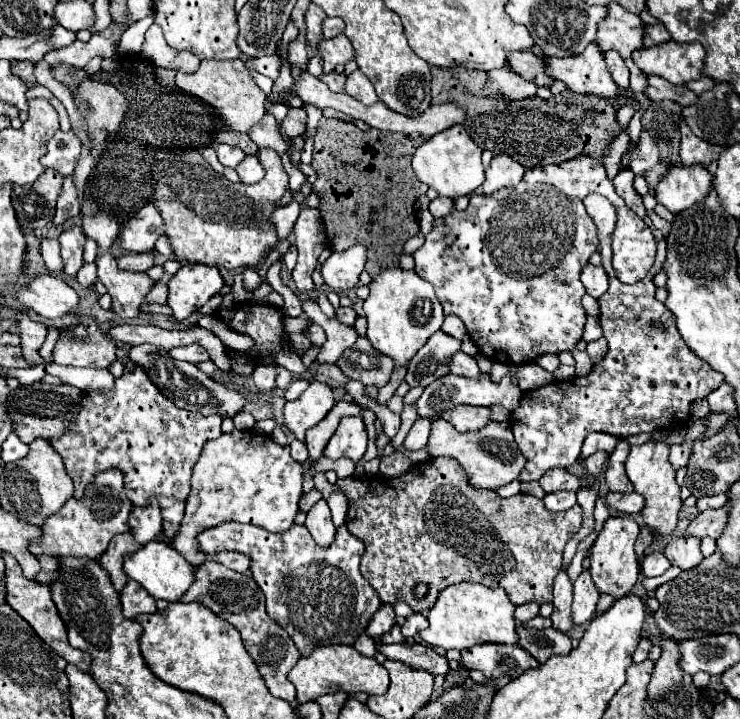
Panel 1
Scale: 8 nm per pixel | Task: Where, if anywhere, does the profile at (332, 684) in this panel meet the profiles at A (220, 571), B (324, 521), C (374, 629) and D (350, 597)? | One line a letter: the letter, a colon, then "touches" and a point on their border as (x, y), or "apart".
A: touches (291, 681)
B: apart
C: apart
D: touches (327, 645)

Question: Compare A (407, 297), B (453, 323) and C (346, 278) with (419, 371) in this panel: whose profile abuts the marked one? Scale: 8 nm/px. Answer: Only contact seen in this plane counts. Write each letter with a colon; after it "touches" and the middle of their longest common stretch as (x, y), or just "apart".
A: touches (422, 346)
B: touches (449, 335)
C: apart

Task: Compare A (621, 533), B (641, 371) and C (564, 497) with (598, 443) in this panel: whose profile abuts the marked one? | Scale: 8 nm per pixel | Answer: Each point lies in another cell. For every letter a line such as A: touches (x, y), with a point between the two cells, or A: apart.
A: apart
B: touches (597, 431)
C: apart

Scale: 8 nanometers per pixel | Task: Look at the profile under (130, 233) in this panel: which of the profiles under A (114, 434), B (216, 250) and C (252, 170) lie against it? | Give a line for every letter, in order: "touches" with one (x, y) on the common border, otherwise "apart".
A: apart
B: touches (160, 215)
C: apart

